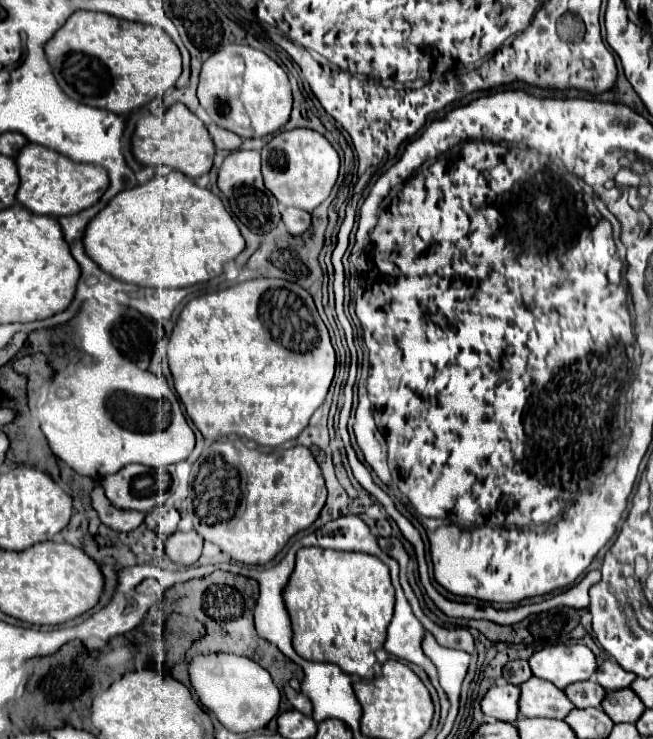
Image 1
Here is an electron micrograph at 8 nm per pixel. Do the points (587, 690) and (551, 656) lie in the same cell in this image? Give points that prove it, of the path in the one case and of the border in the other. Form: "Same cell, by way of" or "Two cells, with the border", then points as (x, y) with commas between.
Two cells, with the border (564, 690), (566, 687), (568, 687), (568, 685), (571, 685), (572, 683), (579, 683), (580, 681), (587, 681), (588, 679), (594, 678)

